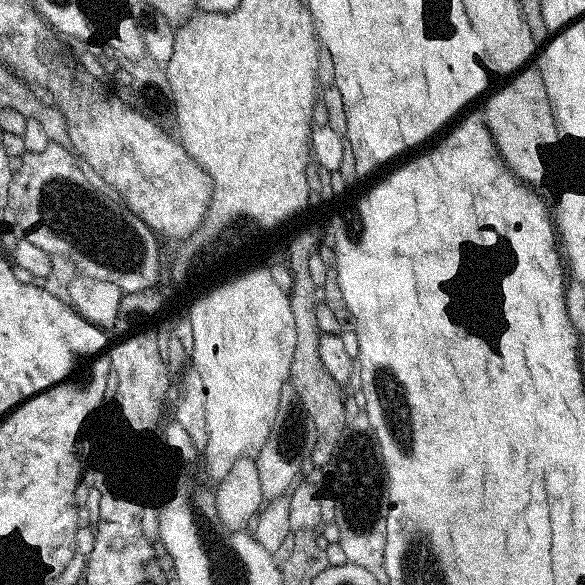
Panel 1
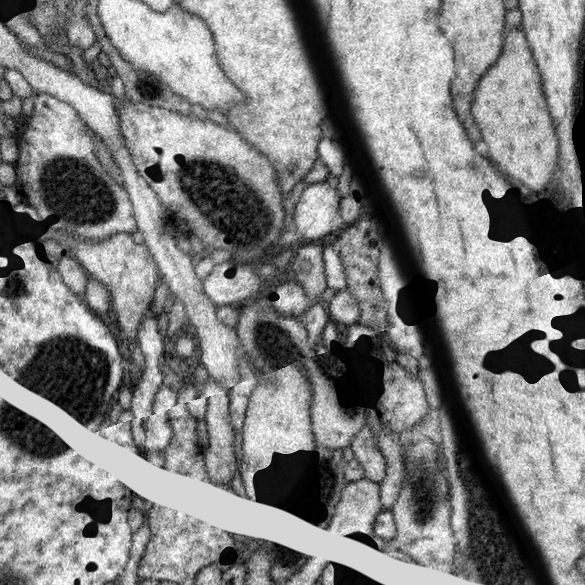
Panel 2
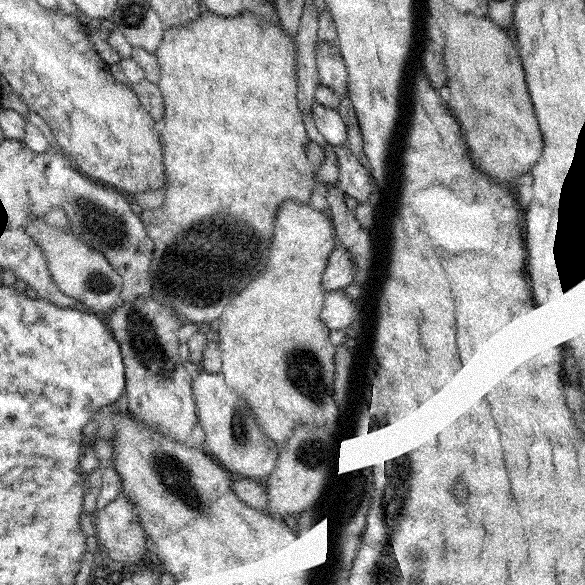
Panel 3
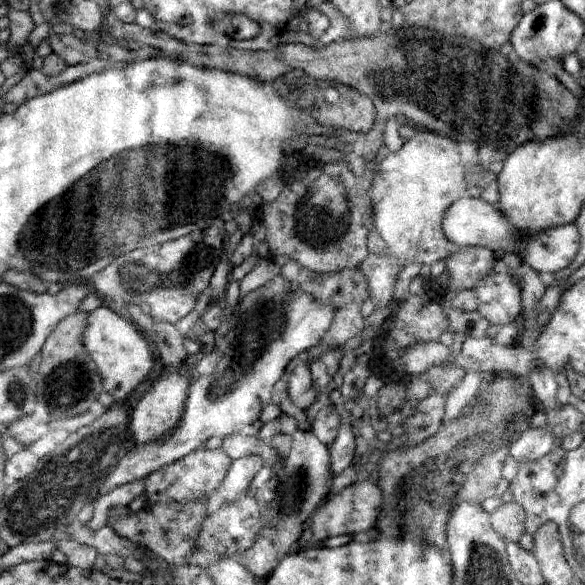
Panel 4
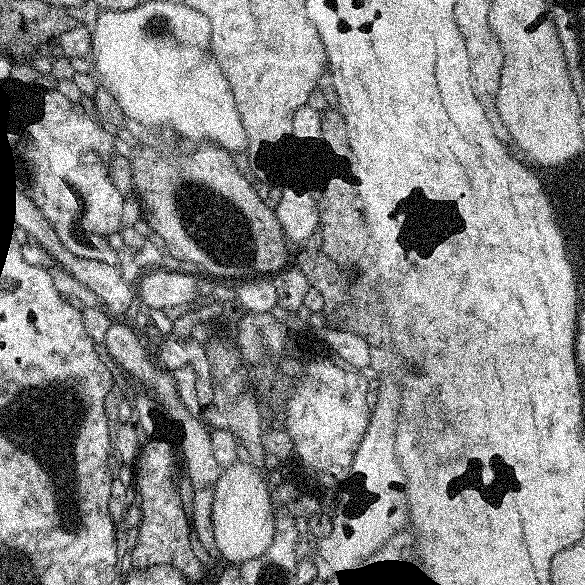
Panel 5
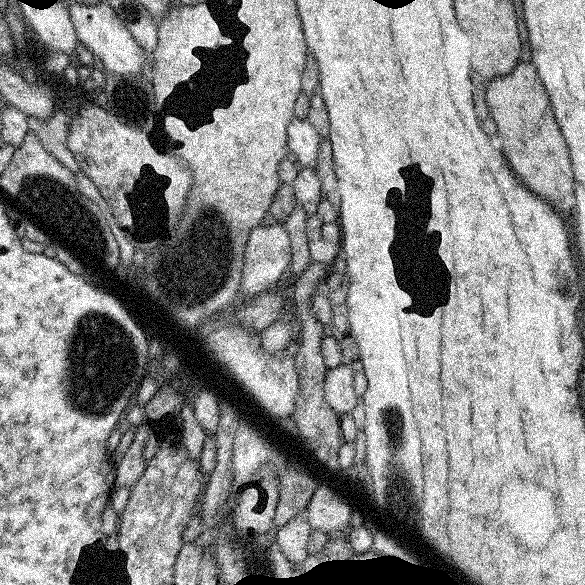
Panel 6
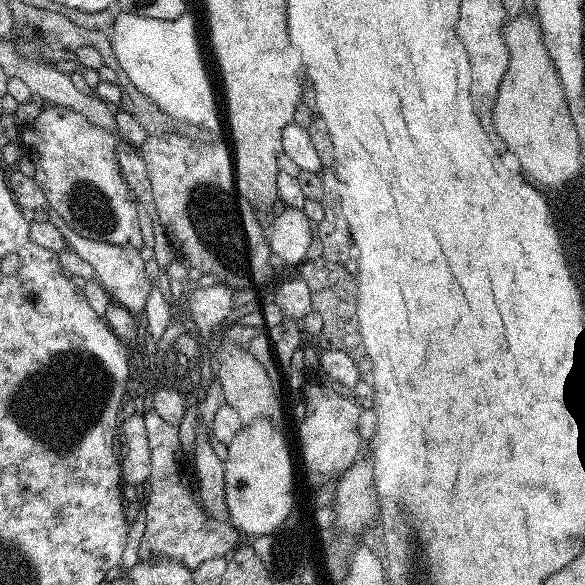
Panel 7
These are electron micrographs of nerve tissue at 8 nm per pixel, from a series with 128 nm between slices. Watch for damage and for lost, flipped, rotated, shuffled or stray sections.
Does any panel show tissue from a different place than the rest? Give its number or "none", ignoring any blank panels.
4

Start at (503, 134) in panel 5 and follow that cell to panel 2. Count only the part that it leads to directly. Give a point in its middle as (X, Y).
(473, 12)

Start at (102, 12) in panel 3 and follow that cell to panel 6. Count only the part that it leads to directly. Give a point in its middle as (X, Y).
(97, 26)

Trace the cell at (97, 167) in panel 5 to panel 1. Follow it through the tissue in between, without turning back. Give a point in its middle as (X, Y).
(60, 213)

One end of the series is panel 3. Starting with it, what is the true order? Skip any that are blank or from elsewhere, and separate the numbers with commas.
3, 1, 6, 2, 7, 5

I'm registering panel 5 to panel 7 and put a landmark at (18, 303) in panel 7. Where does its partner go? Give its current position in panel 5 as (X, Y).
(12, 321)

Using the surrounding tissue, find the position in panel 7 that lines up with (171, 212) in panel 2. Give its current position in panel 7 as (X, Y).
(173, 231)

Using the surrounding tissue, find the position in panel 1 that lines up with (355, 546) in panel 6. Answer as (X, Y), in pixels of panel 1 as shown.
(329, 557)

